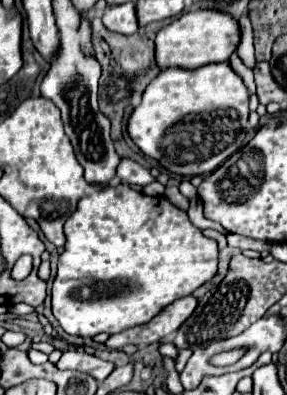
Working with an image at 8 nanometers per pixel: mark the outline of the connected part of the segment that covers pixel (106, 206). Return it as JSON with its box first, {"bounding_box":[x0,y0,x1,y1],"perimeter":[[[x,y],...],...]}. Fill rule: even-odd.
{"bounding_box":[51,185,217,335],"perimeter":[[[127,185],[109,187],[97,195],[81,199],[77,211],[65,221],[65,236],[65,251],[59,255],[57,277],[51,289],[51,305],[55,319],[69,335],[113,335],[127,327],[149,323],[163,307],[175,299],[191,295],[217,273],[217,243],[203,237],[201,229],[189,221],[185,211],[173,207],[165,197],[147,197]],[[95,285],[107,287],[107,295],[103,297],[99,291],[87,291],[87,287]],[[67,295],[81,295],[83,299],[67,299]]]}

